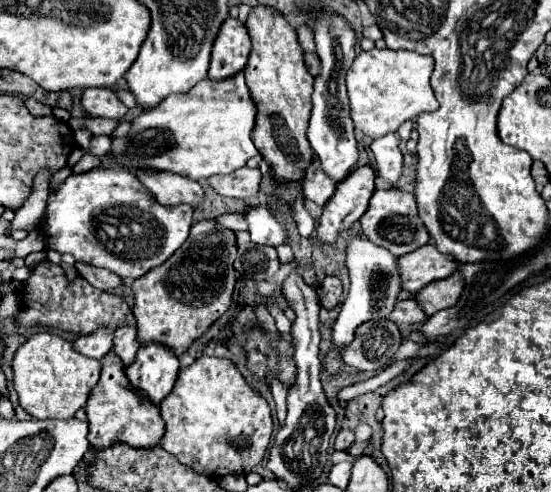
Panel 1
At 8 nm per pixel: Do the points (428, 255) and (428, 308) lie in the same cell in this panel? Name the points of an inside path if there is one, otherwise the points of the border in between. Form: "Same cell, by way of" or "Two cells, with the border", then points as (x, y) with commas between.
Two cells, with the border (414, 295), (417, 292), (419, 292), (421, 288), (427, 286), (427, 284), (430, 284), (435, 280), (442, 280), (448, 278), (455, 270), (458, 269)

